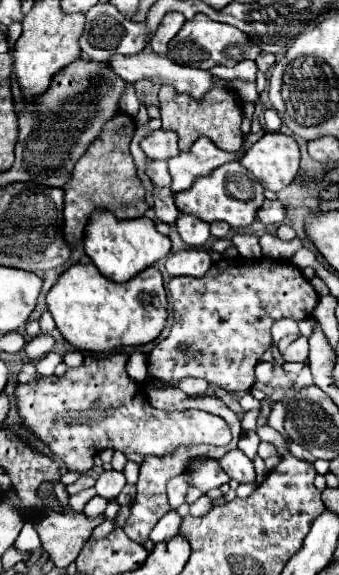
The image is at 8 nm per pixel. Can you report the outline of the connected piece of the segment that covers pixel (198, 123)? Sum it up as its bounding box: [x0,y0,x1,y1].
[159,86,243,152]

